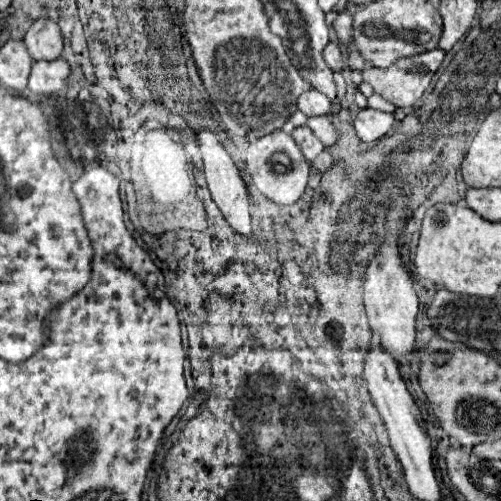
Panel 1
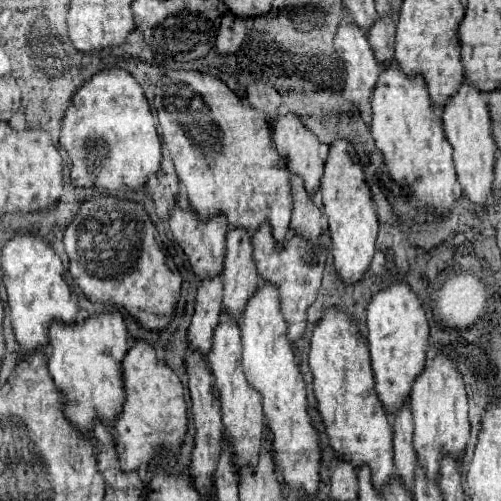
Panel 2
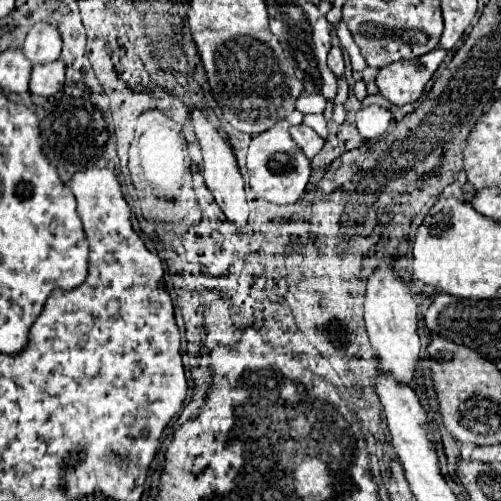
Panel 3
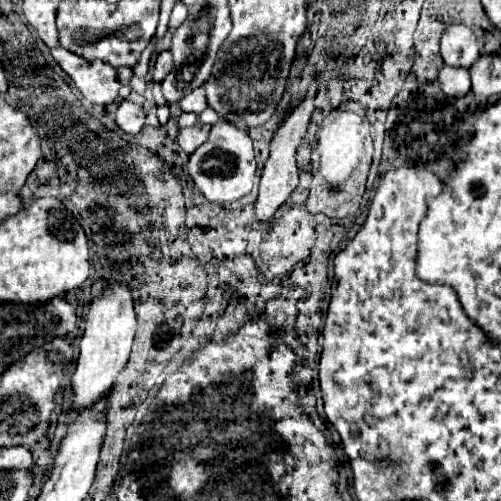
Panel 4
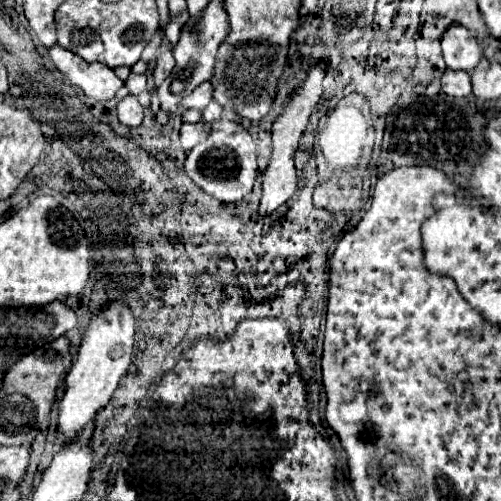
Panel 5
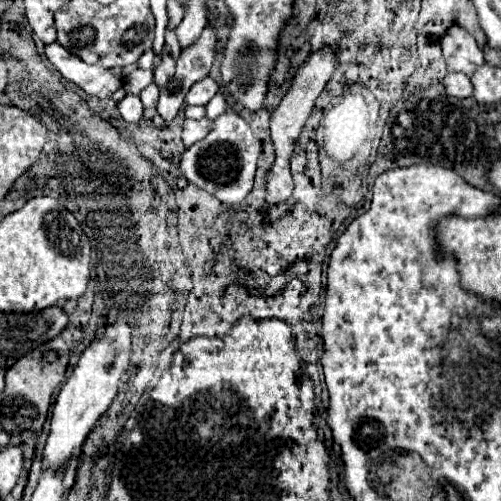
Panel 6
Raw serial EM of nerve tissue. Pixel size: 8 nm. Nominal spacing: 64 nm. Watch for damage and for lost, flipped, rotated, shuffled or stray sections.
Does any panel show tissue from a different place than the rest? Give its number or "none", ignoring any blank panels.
2

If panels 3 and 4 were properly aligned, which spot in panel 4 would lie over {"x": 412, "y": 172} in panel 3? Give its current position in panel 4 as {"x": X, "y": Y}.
{"x": 88, "y": 172}

